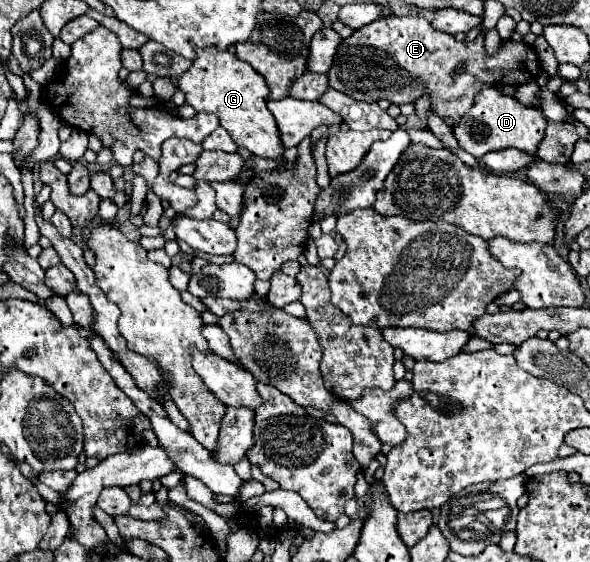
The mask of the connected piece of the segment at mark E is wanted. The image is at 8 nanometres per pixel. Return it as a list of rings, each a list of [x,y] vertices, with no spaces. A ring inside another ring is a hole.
[[[388,16],[378,18],[370,26],[356,30],[338,46],[336,60],[328,72],[330,88],[356,98],[358,102],[378,102],[382,98],[392,104],[414,104],[422,96],[430,96],[430,108],[450,126],[460,122],[462,114],[472,108],[474,96],[482,86],[496,82],[522,84],[534,80],[542,72],[534,46],[514,40],[502,40],[496,54],[488,54],[484,34],[472,42],[458,42],[452,34],[438,32],[422,16]]]

